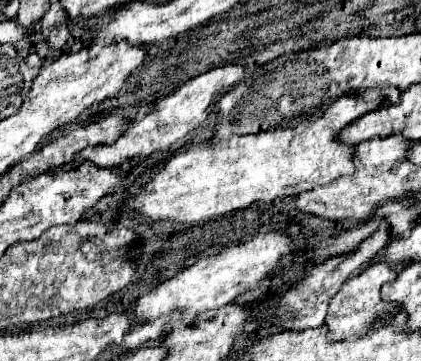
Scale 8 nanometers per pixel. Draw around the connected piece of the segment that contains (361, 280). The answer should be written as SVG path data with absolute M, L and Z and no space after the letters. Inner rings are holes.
M372 263L362 273L350 277L348 281L344 281L344 285L336 293L336 297L330 301L328 315L326 315L326 325L328 325L330 333L332 333L332 339L340 341L340 339L360 337L360 335L364 335L364 333L368 333L372 329L372 325L378 321L378 317L382 313L394 315L400 309L400 305L392 305L392 303L384 301L382 293L380 293L382 287L388 281L394 281L394 279L396 279L396 271L390 265Z

